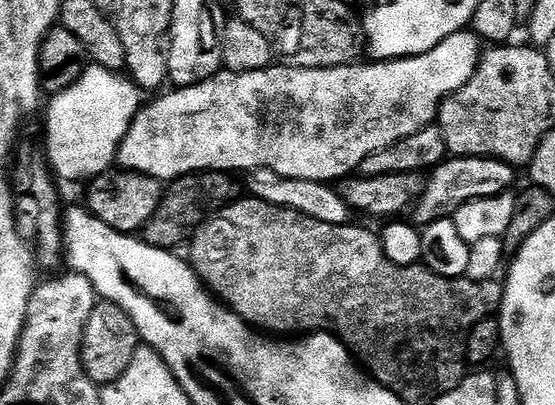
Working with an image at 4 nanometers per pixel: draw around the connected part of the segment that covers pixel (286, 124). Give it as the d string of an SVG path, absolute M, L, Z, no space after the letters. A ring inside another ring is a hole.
M465 30L450 34L426 54L403 56L401 60L357 62L333 68L269 66L253 72L221 70L201 84L165 91L160 94L165 96L157 95L153 104L145 103L120 143L118 164L121 169L165 182L192 172L247 174L254 168L269 168L291 180L339 182L353 175L370 154L429 127L440 115L440 103L470 82L481 55L480 37Z

